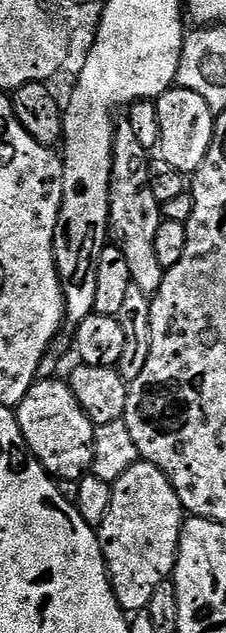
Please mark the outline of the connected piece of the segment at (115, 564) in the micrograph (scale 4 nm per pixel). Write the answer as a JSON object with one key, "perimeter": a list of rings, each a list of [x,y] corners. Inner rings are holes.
{"perimeter":[[[139,461],[113,483],[112,501],[102,524],[96,528],[98,544],[114,596],[122,610],[137,613],[149,608],[156,589],[173,576],[178,542],[184,522],[182,502],[159,467]]]}

